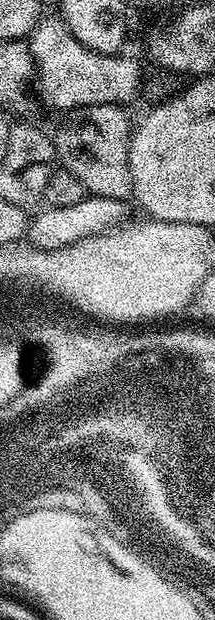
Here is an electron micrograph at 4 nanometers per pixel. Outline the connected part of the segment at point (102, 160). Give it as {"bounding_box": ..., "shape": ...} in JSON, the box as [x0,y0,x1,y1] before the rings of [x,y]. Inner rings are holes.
{"bounding_box":[53,104,134,201],"shape":[[[105,104],[104,106],[88,106],[87,108],[75,108],[65,117],[66,120],[58,128],[58,133],[53,133],[54,154],[57,163],[66,168],[80,182],[84,182],[87,193],[100,198],[116,198],[129,201],[134,187],[132,186],[132,170],[130,169],[130,134],[132,120],[126,117],[127,109],[120,104]]]}

